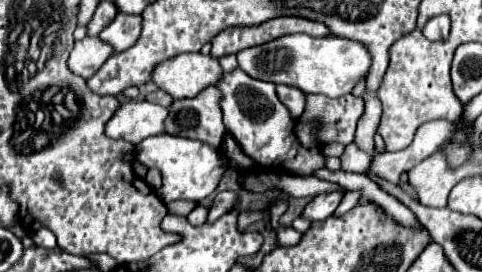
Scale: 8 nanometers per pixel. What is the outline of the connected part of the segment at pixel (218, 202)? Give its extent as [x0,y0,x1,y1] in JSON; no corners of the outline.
[207,191,237,223]

